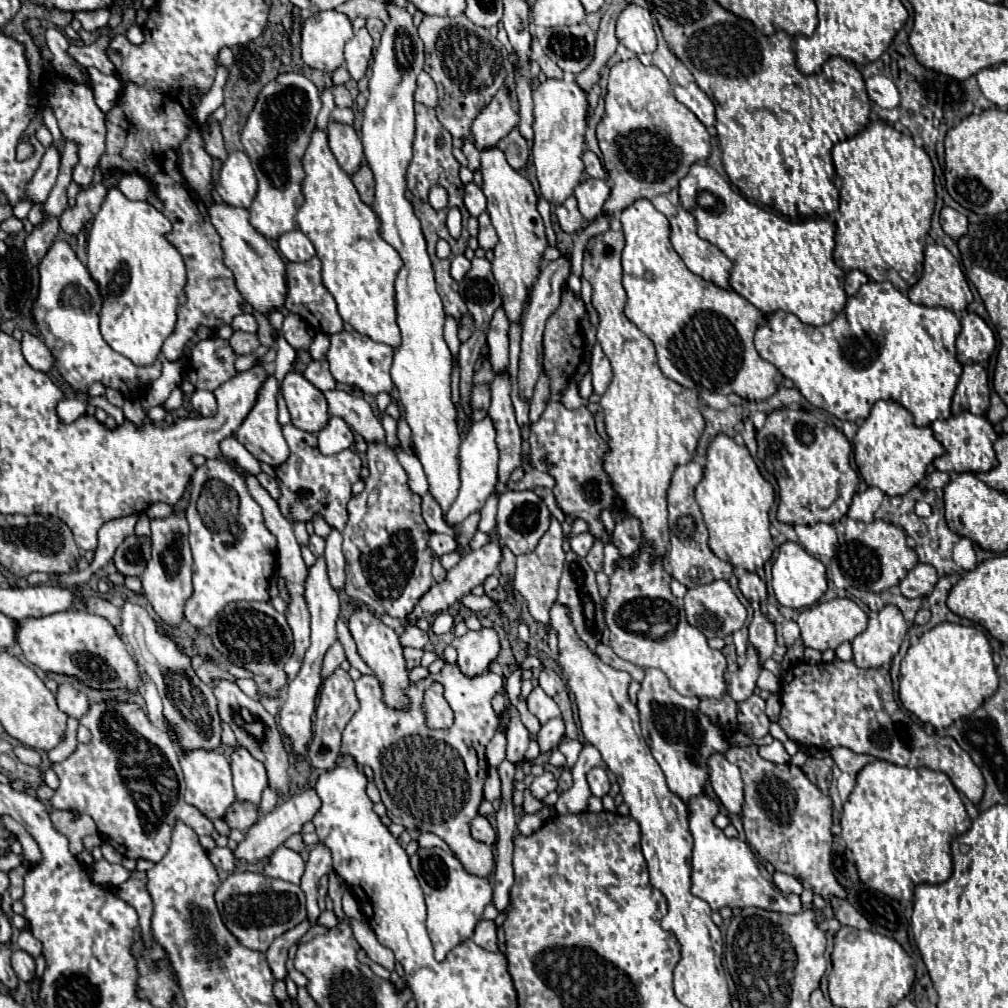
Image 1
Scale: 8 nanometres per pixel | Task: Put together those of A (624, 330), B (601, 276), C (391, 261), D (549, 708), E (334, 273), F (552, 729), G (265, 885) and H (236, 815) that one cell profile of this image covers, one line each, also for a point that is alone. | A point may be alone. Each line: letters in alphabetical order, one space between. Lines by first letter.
A B
C E
D
F
G
H

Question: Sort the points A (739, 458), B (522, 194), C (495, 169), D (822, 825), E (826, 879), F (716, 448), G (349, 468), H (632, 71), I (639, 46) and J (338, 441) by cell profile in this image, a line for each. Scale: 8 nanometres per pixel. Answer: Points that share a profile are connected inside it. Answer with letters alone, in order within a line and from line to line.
A F
B C
D E
G
H
I
J

